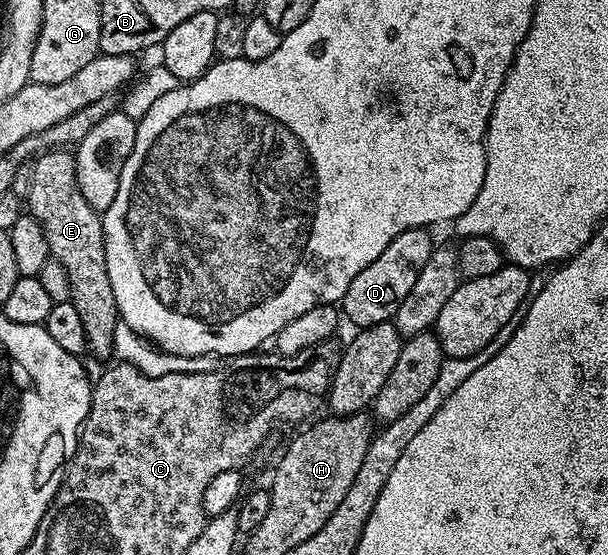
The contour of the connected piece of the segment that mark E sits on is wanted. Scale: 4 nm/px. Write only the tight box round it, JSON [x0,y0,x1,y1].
[25,150,121,360]

